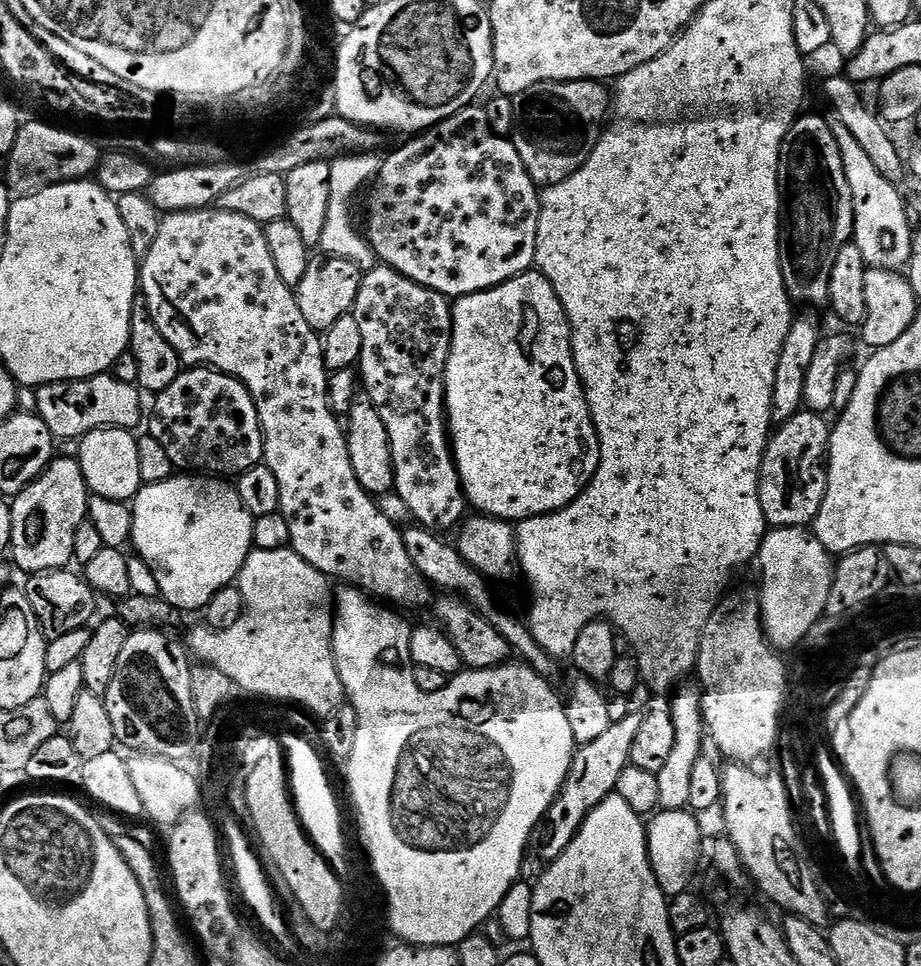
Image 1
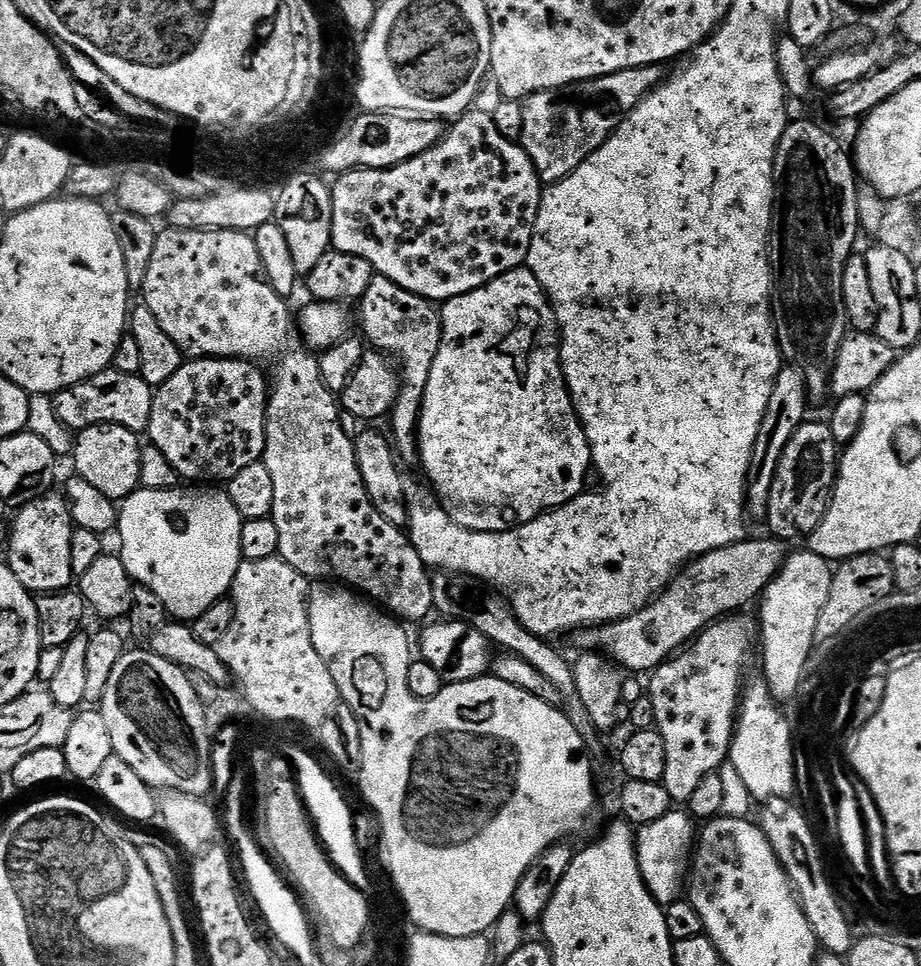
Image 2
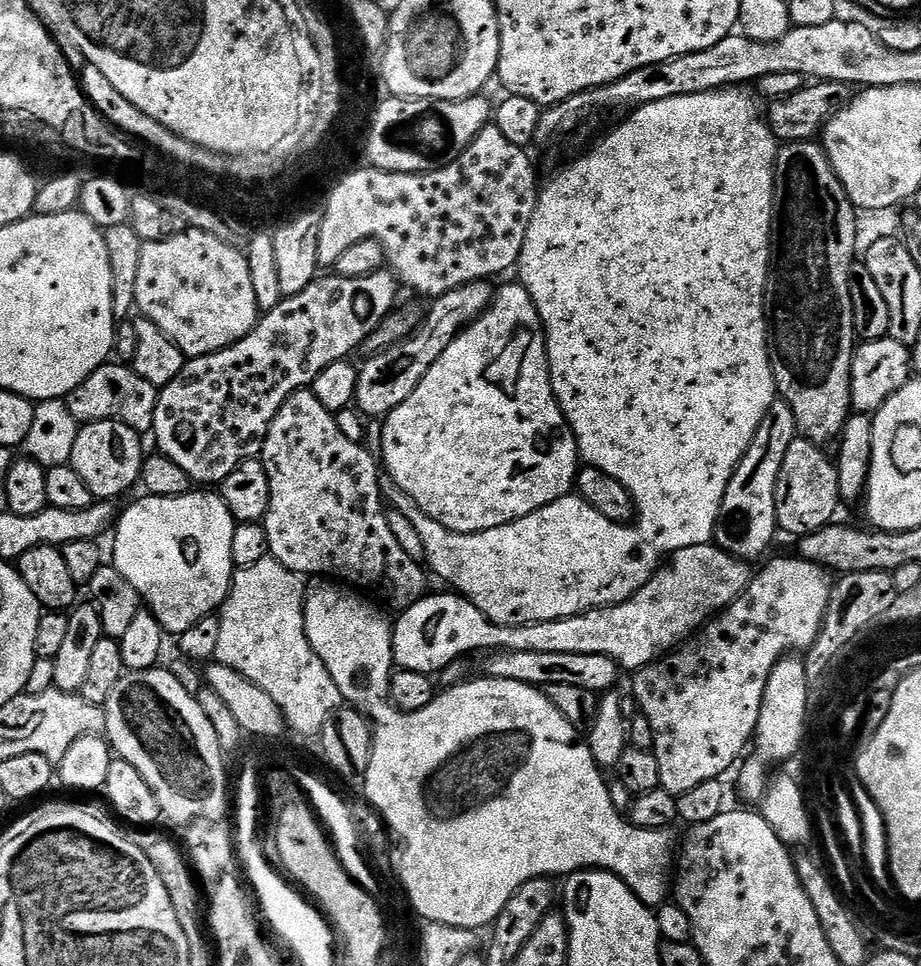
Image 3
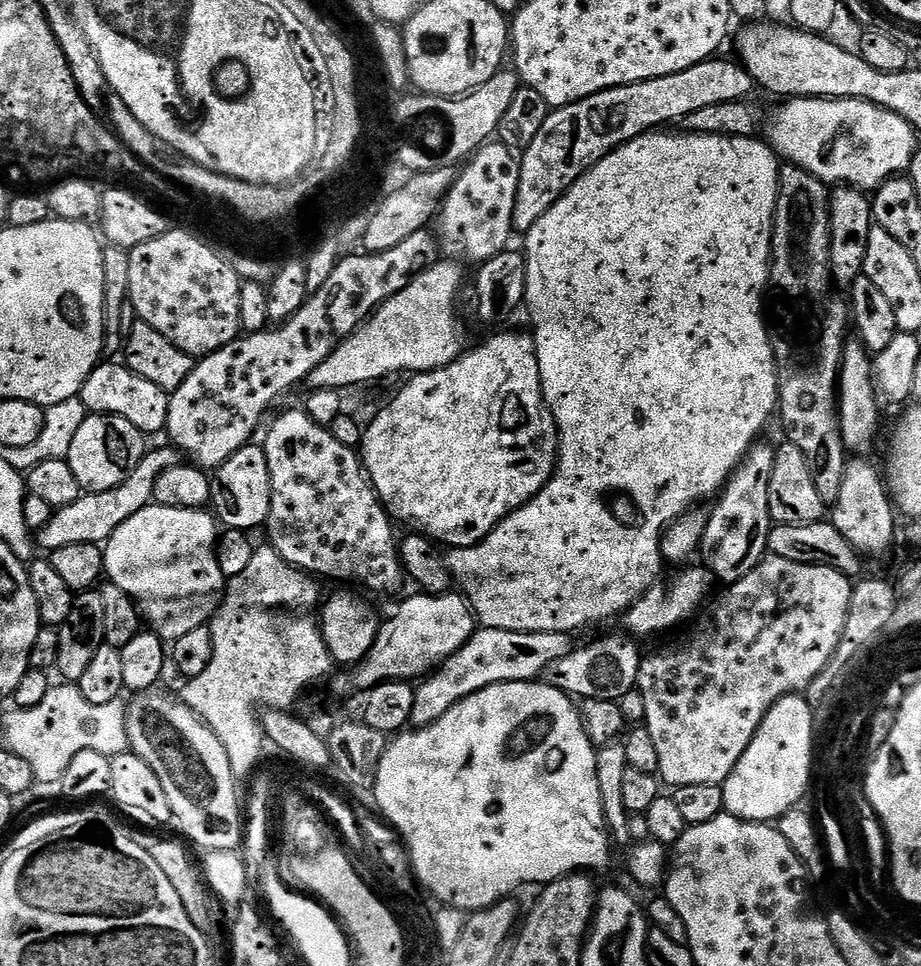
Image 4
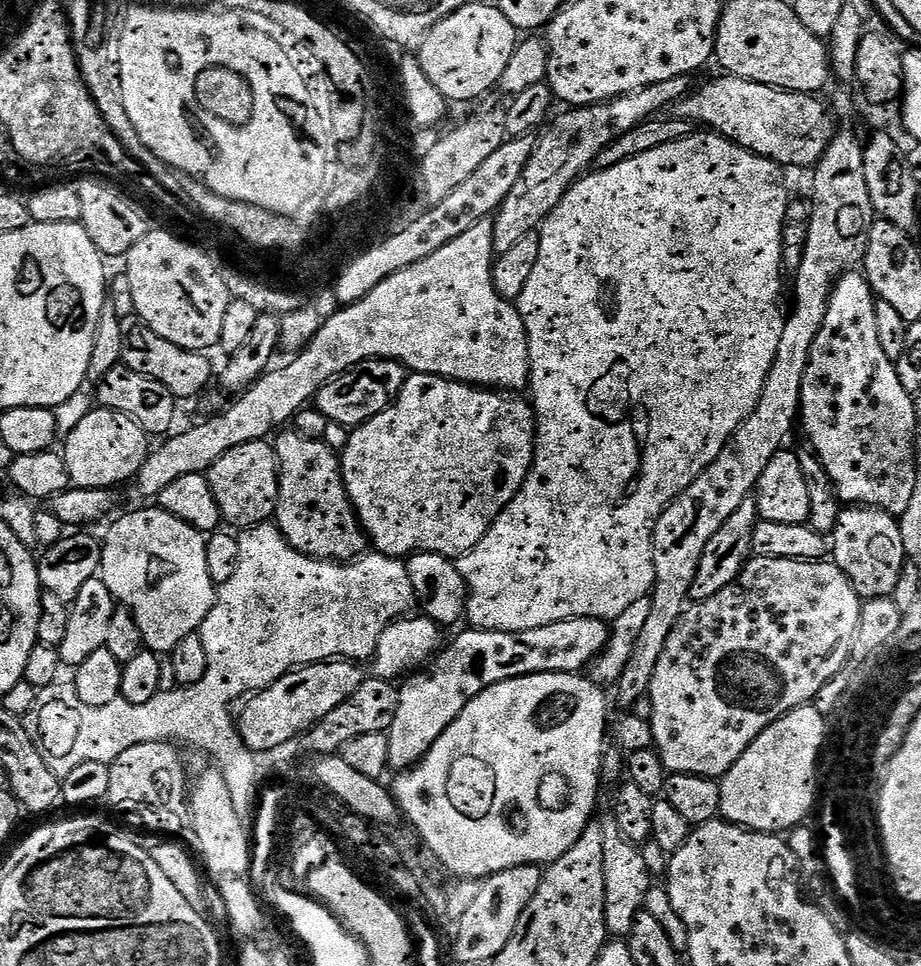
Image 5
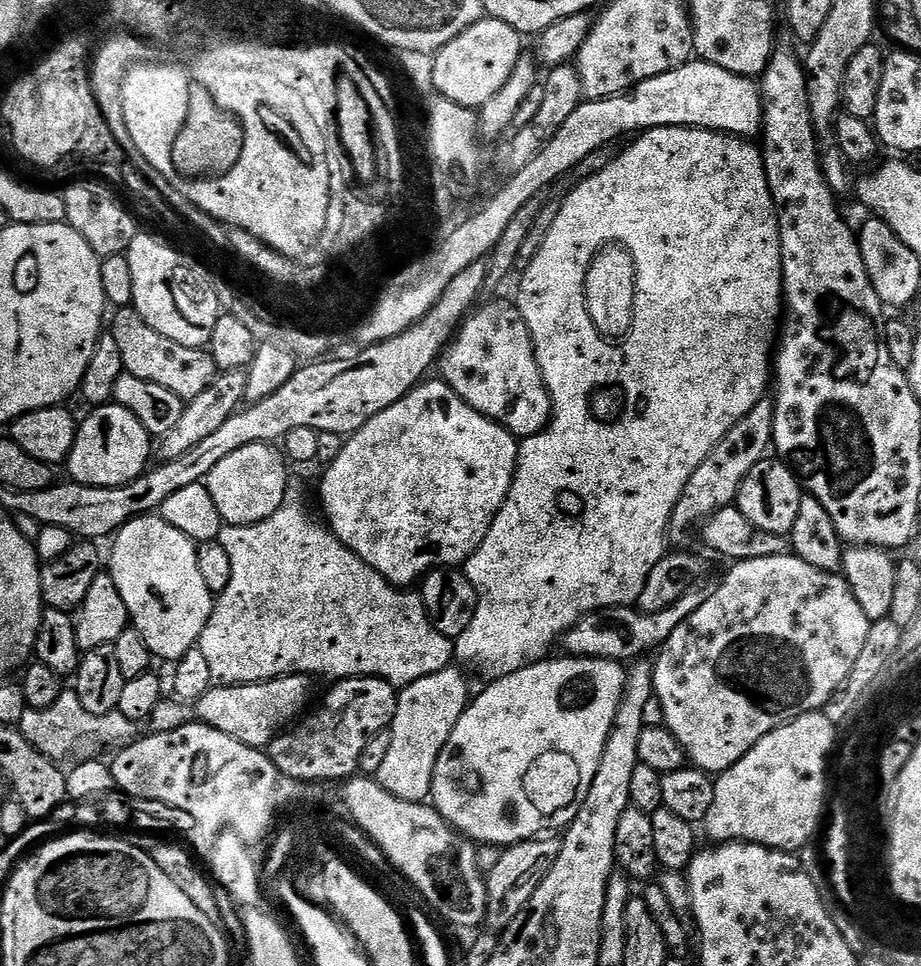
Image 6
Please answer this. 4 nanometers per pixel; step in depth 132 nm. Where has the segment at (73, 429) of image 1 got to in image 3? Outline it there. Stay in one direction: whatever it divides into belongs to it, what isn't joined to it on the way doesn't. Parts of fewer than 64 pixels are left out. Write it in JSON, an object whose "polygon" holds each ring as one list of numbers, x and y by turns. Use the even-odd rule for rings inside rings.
{"polygon":[[109,362,94,370,94,374,90,374,82,386,75,388,66,397,66,402,70,406,70,414,74,414,81,425,99,420,117,420,138,433,148,434,152,431,157,395,158,389,146,382,146,378,142,378,142,374,135,372,127,363]]}

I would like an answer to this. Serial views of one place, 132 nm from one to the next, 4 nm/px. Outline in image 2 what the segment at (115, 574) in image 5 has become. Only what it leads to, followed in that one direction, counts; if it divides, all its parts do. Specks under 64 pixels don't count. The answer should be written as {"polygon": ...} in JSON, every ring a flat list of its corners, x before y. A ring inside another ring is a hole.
{"polygon":[[181,486,170,490,150,490,139,487,118,508,118,555,126,570,136,584,146,586,146,590,154,590,165,613,180,622,191,622,198,618,198,614,210,610,214,602,225,599,231,593,232,583,242,563,240,539,244,525,227,491,215,492,212,486,186,488]]}

